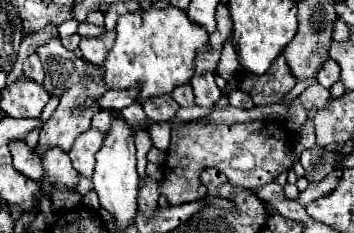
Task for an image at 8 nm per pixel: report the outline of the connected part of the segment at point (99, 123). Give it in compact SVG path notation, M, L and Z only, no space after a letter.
M100 110L94 118L92 118L92 128L96 128L96 130L100 130L102 134L110 128L110 122L116 118L116 112L112 112L112 110Z

